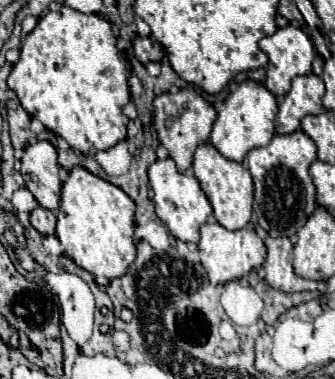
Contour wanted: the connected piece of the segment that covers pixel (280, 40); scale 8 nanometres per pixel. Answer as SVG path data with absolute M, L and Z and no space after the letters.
M296 26L278 28L272 36L260 40L260 48L270 58L266 66L264 86L274 96L284 96L290 88L292 78L308 76L312 72L316 48L308 34Z

